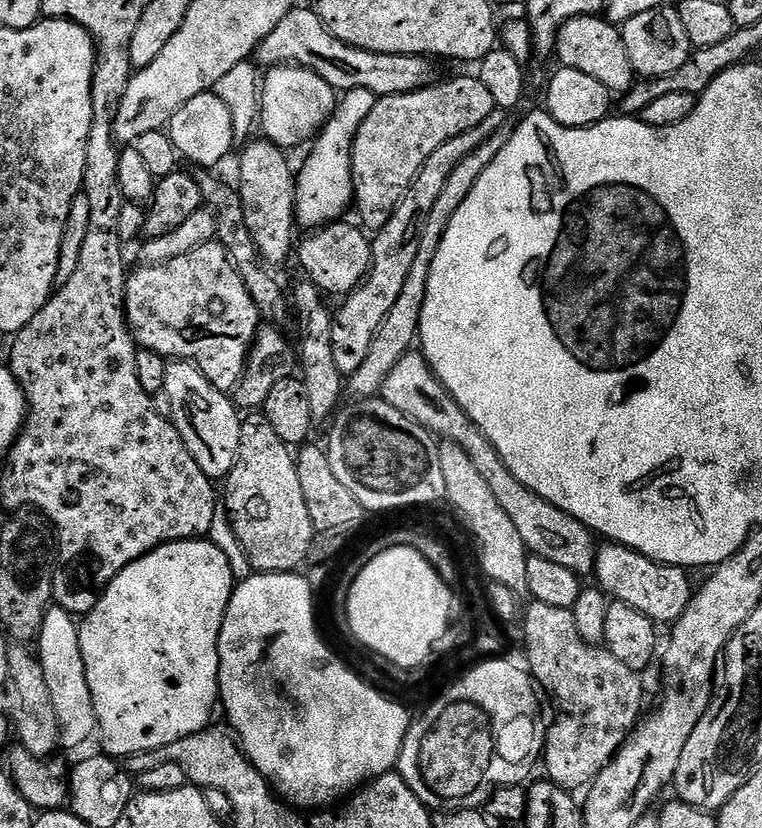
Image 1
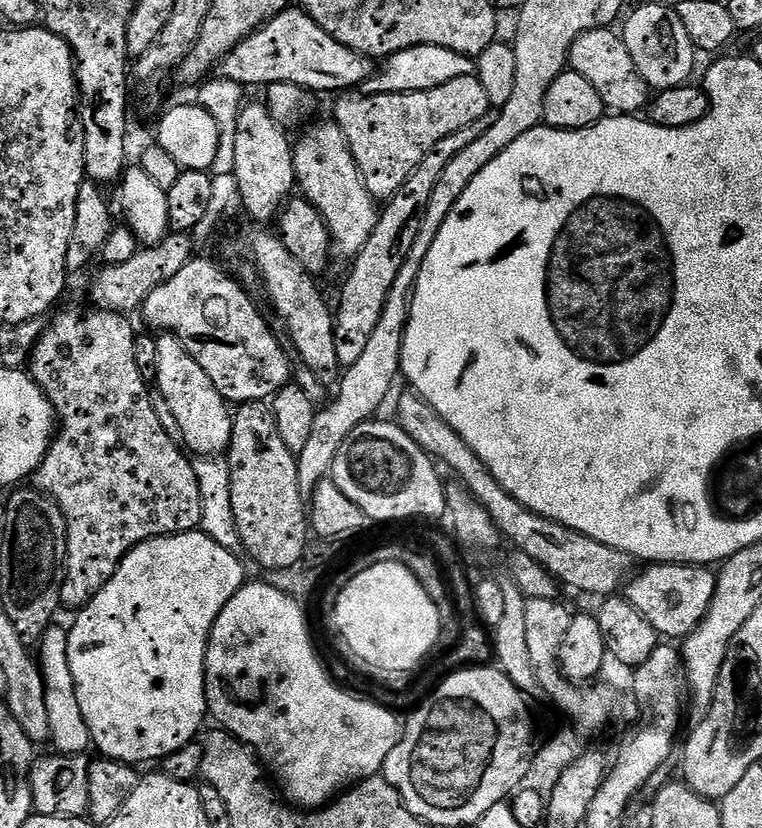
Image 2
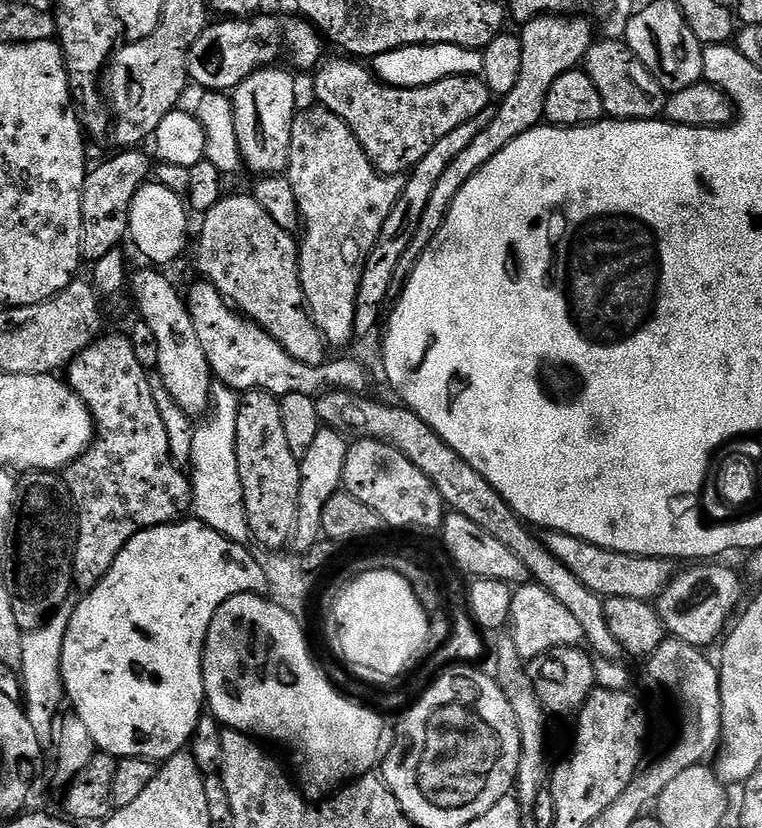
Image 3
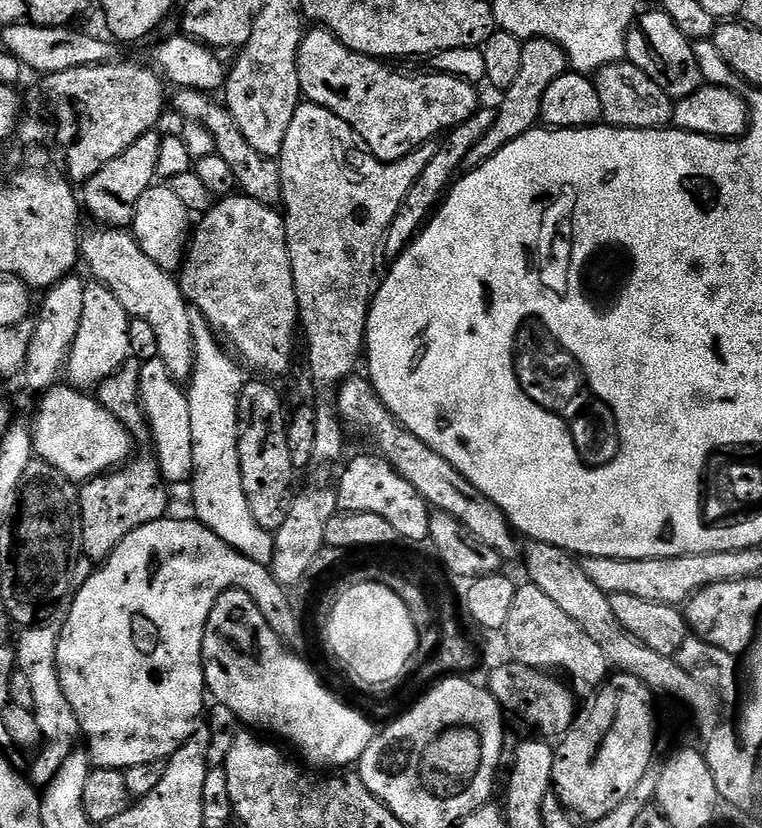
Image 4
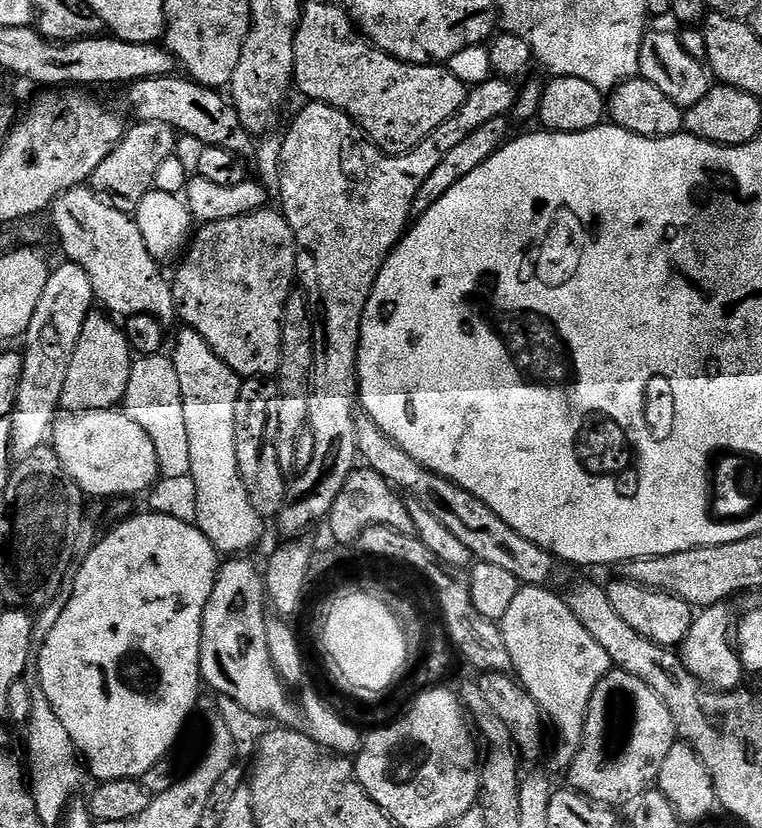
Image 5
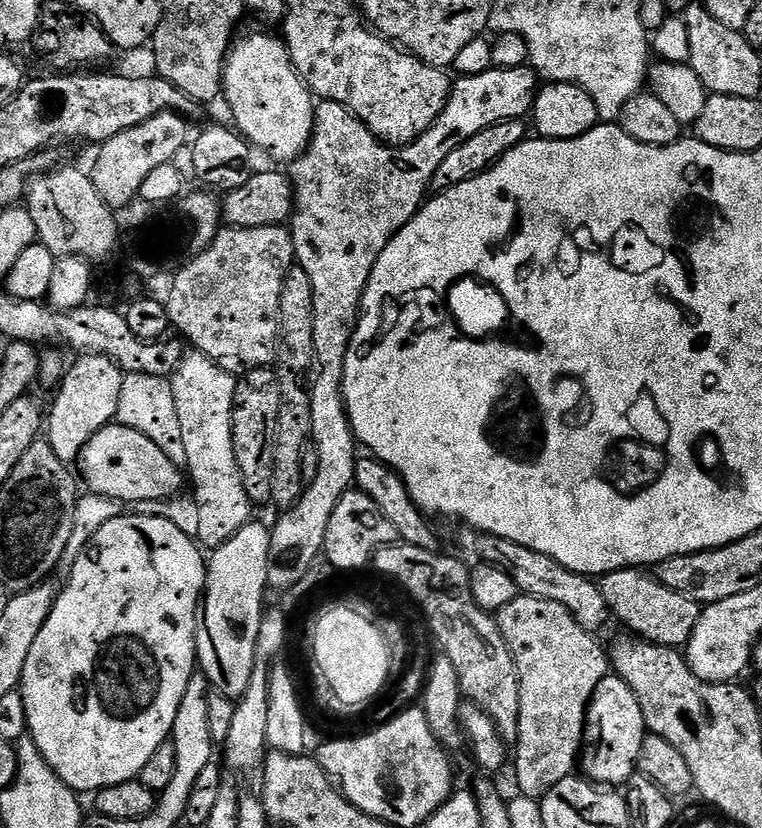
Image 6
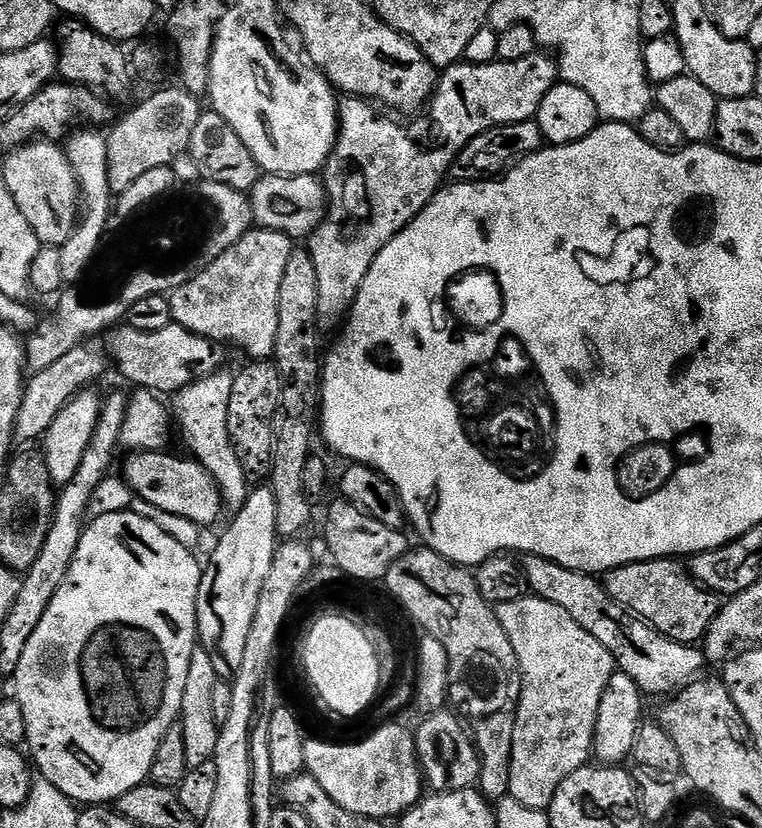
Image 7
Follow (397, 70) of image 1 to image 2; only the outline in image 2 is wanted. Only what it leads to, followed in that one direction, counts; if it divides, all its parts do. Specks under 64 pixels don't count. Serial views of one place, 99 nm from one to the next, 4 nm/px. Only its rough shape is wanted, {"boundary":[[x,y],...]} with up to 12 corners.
{"boundary":[[289,6],[220,61],[245,86],[359,89],[373,57]]}

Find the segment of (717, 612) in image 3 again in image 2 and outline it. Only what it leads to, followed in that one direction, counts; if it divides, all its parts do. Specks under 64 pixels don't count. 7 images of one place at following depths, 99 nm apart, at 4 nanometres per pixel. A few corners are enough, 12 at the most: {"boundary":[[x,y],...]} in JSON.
{"boundary":[[649,563],[624,599],[659,636],[683,641],[706,618],[716,572]]}

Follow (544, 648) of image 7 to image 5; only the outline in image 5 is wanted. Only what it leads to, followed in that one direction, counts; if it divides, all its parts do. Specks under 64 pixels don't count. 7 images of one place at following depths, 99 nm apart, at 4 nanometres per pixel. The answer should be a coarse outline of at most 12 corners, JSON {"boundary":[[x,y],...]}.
{"boundary":[[521,587],[498,622],[512,668],[556,723],[552,764],[580,748],[614,665],[569,605]]}

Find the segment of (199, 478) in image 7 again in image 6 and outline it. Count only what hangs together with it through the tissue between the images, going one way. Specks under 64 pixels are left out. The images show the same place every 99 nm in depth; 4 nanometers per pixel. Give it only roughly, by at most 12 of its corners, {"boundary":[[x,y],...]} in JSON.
{"boundary":[[117,422],[80,451],[89,493],[171,500],[181,469]]}

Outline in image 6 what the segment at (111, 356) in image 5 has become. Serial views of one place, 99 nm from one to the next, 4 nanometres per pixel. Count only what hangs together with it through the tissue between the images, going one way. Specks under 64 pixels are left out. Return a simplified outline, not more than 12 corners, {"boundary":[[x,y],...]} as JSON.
{"boundary":[[80,354],[46,412],[46,439],[69,466],[116,420],[126,375]]}

